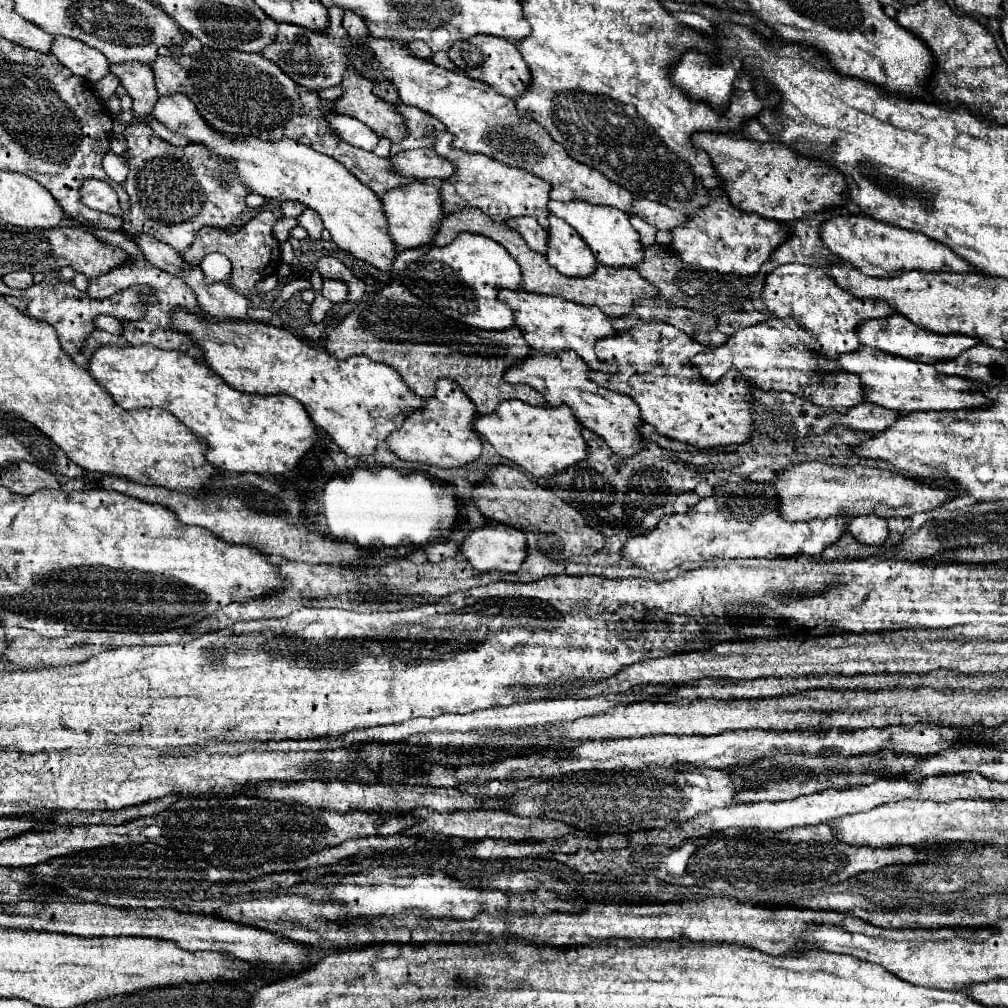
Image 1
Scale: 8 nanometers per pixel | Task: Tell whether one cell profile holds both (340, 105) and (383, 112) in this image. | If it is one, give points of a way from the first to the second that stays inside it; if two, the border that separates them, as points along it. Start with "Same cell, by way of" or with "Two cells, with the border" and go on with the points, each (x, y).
Same cell, by way of (362, 105)

